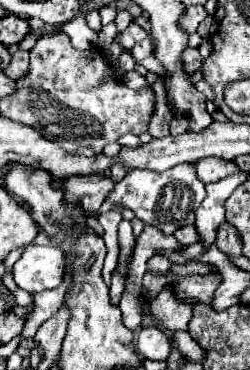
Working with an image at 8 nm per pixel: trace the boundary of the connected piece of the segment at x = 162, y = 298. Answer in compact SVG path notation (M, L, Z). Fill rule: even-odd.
M161 291L149 305L151 317L167 331L175 329L187 329L187 323L191 319L189 307L179 305L169 291Z

